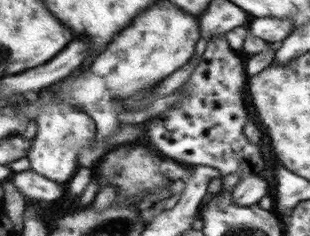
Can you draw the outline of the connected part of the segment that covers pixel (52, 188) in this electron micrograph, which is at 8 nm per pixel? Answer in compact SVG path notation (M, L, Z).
M35 169L17 172L17 186L21 188L25 200L29 198L27 203L55 201L65 196L65 184L61 184Z

